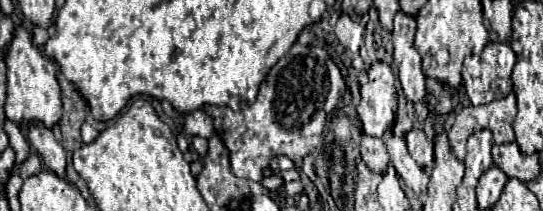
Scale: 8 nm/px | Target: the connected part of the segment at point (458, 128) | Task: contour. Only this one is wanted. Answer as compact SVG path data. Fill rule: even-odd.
M509 93L503 99L495 99L487 105L463 107L459 113L455 113L455 121L449 129L449 143L451 143L453 155L463 161L465 143L469 135L479 129L491 129L497 145L513 143L515 141L515 135L513 135L515 115L517 115L517 101L513 93Z

